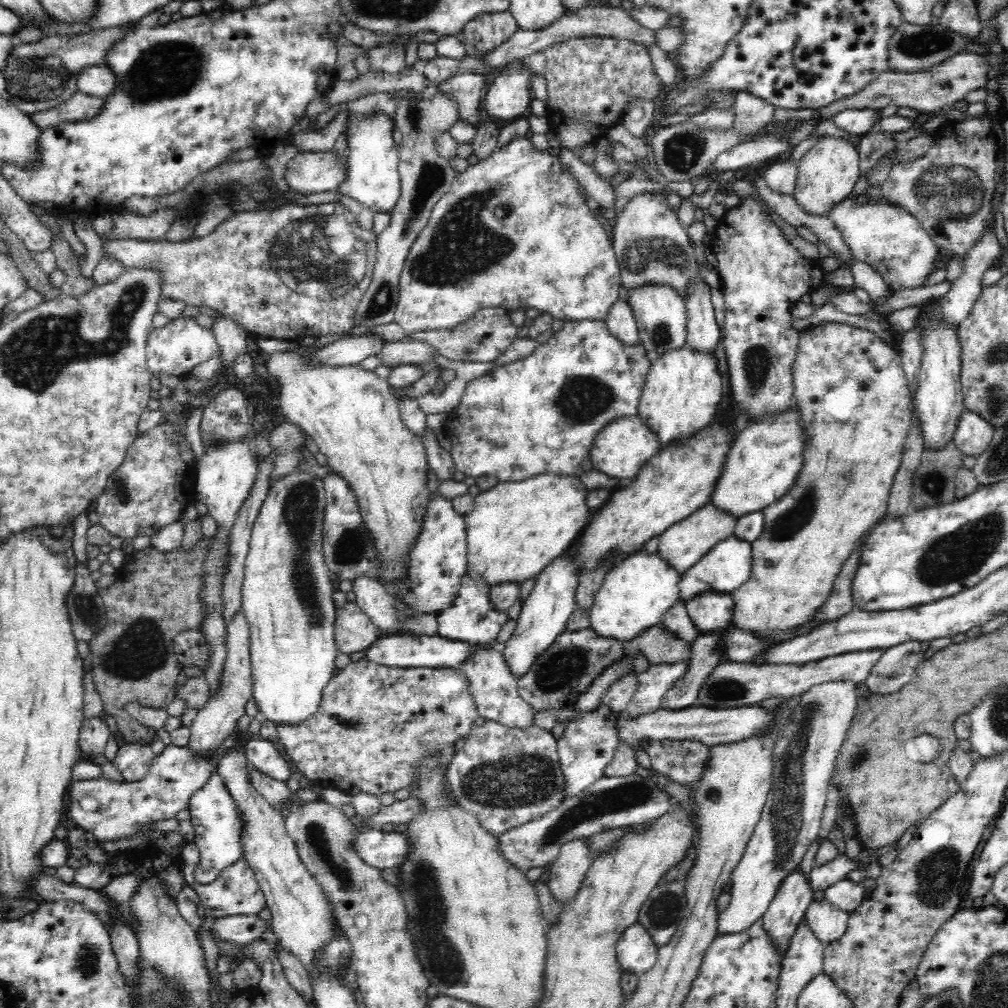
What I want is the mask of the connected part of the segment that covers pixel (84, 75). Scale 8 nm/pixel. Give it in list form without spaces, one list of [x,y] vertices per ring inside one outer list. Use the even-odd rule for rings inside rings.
[[[105,64],[92,65],[77,74],[77,88],[87,96],[105,99],[112,96],[116,77]]]

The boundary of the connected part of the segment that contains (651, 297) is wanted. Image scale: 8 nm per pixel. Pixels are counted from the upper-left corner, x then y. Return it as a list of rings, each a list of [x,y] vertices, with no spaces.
[[[644,285],[639,289],[632,289],[629,292],[629,305],[637,322],[641,344],[651,363],[656,362],[665,352],[682,348],[685,345],[687,310],[684,299],[680,297],[676,289],[668,285]]]

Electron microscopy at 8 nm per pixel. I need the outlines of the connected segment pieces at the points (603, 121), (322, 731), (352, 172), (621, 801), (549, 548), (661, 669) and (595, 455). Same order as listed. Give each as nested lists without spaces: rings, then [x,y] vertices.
[[[577,37],[560,41],[543,52],[546,57],[545,72],[548,99],[545,101],[545,117],[549,128],[558,139],[560,148],[577,154],[588,144],[593,144],[606,136],[606,131],[614,123],[620,123],[626,106],[634,100],[648,100],[655,104],[664,94],[664,84],[656,74],[646,45],[613,37]]]
[[[365,657],[359,662],[351,662],[345,669],[340,669],[338,674],[332,675],[323,690],[320,706],[313,717],[306,718],[301,724],[276,724],[276,734],[285,747],[285,752],[293,758],[305,778],[324,787],[342,790],[351,796],[356,792],[362,792],[379,798],[388,792],[394,794],[397,790],[412,785],[414,769],[421,764],[421,761],[424,761],[425,757],[430,756],[430,754],[438,756],[439,752],[443,751],[446,746],[454,746],[458,740],[470,732],[478,718],[480,718],[480,713],[470,694],[468,679],[458,668],[388,668]]]
[[[351,114],[348,120],[348,148],[346,176],[337,188],[343,196],[360,202],[374,214],[390,213],[401,195],[397,145],[392,139],[394,124],[384,114]]]
[[[634,773],[625,777],[602,776],[594,784],[584,788],[579,795],[568,797],[558,809],[552,809],[540,818],[502,832],[499,851],[520,871],[544,867],[553,863],[562,846],[580,837],[588,838],[605,830],[639,826],[669,811],[672,796],[658,787],[651,777]]]
[[[541,473],[524,481],[505,481],[475,497],[472,512],[465,515],[467,573],[483,578],[489,589],[500,584],[518,584],[535,579],[556,557],[570,550],[592,513],[586,507],[586,488],[578,476]]]
[[[684,661],[671,665],[652,665],[646,672],[638,673],[638,688],[622,712],[632,718],[660,710],[664,695],[686,672],[686,666]]]
[[[638,415],[617,417],[608,426],[598,431],[598,435],[588,450],[593,469],[602,472],[609,479],[630,479],[640,474],[640,470],[648,464],[661,450],[655,433],[643,423]]]

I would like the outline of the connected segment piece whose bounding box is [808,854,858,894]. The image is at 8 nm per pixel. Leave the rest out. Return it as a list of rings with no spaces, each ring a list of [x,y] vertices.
[[[838,855],[834,860],[819,867],[814,867],[808,875],[812,894],[818,890],[826,890],[845,878],[850,870],[858,869],[858,864],[848,859],[846,855]]]

